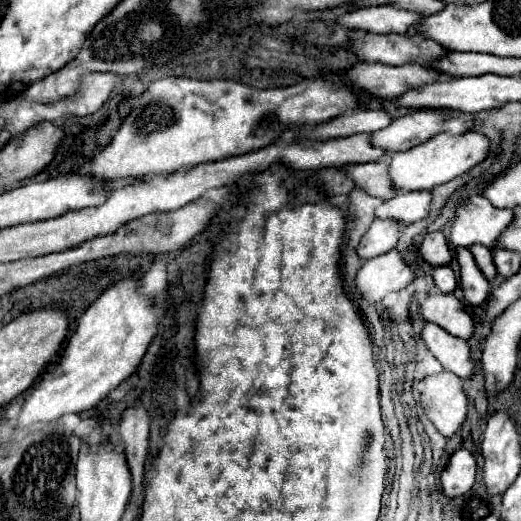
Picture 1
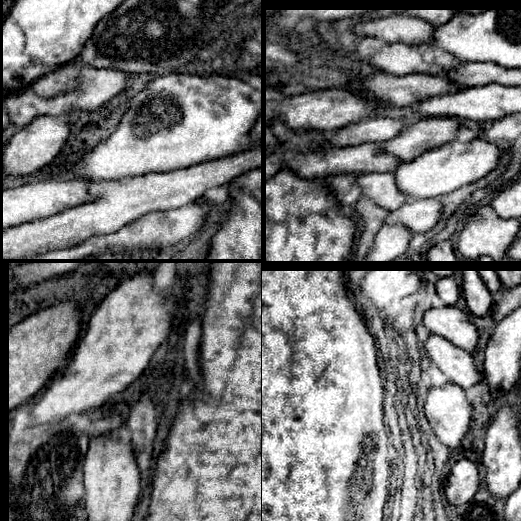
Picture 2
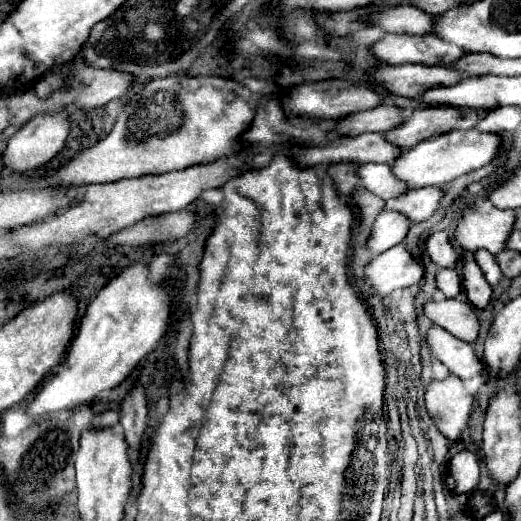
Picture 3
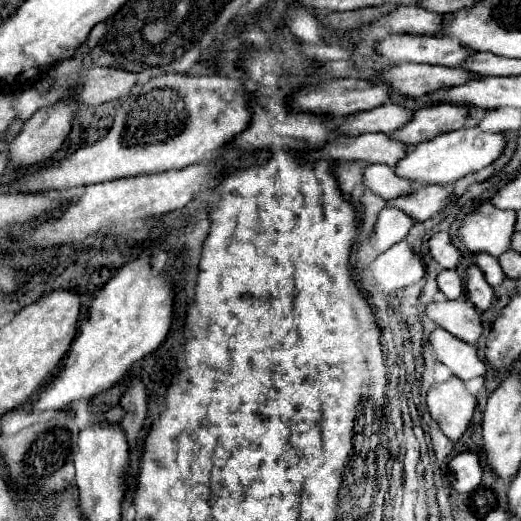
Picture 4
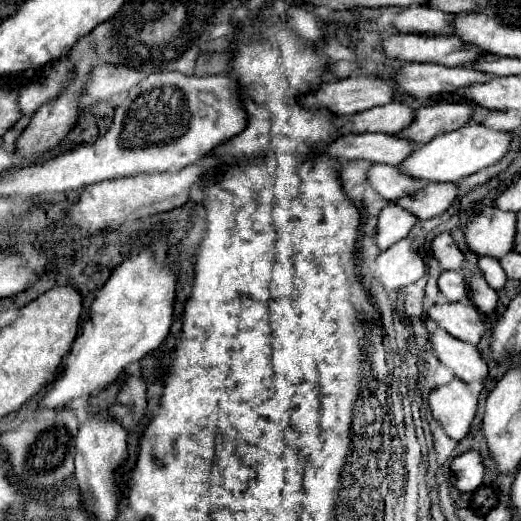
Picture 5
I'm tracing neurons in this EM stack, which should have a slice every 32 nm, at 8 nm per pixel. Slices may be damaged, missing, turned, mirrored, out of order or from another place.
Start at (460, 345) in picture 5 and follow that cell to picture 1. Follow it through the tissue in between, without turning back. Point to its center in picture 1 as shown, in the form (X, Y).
(454, 354)

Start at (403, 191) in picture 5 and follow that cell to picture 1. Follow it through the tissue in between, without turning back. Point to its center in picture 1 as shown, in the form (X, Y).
(374, 178)

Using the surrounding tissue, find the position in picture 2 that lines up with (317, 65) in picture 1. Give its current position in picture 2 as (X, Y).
(322, 74)

